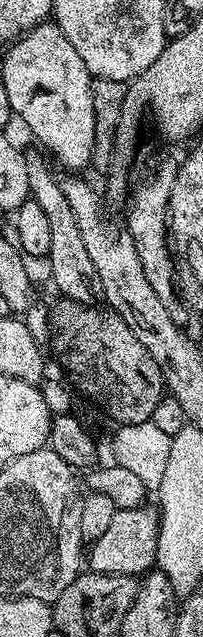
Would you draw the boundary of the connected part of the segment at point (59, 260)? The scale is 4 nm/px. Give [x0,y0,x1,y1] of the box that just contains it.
[25,148,99,302]

